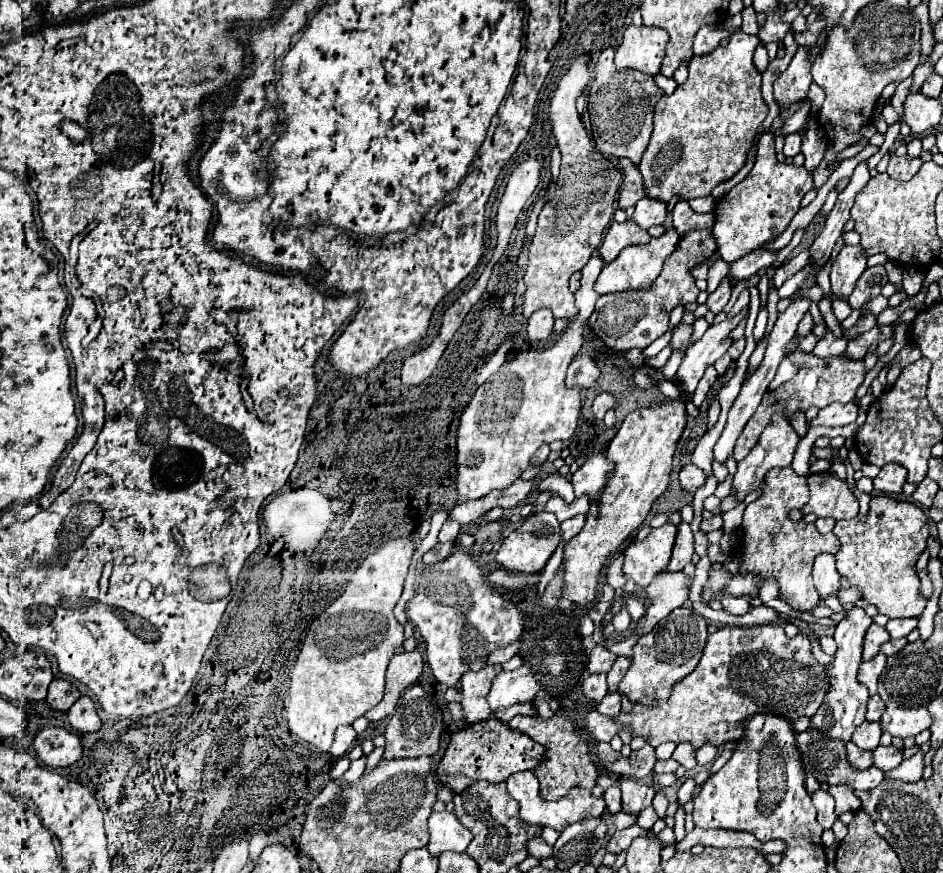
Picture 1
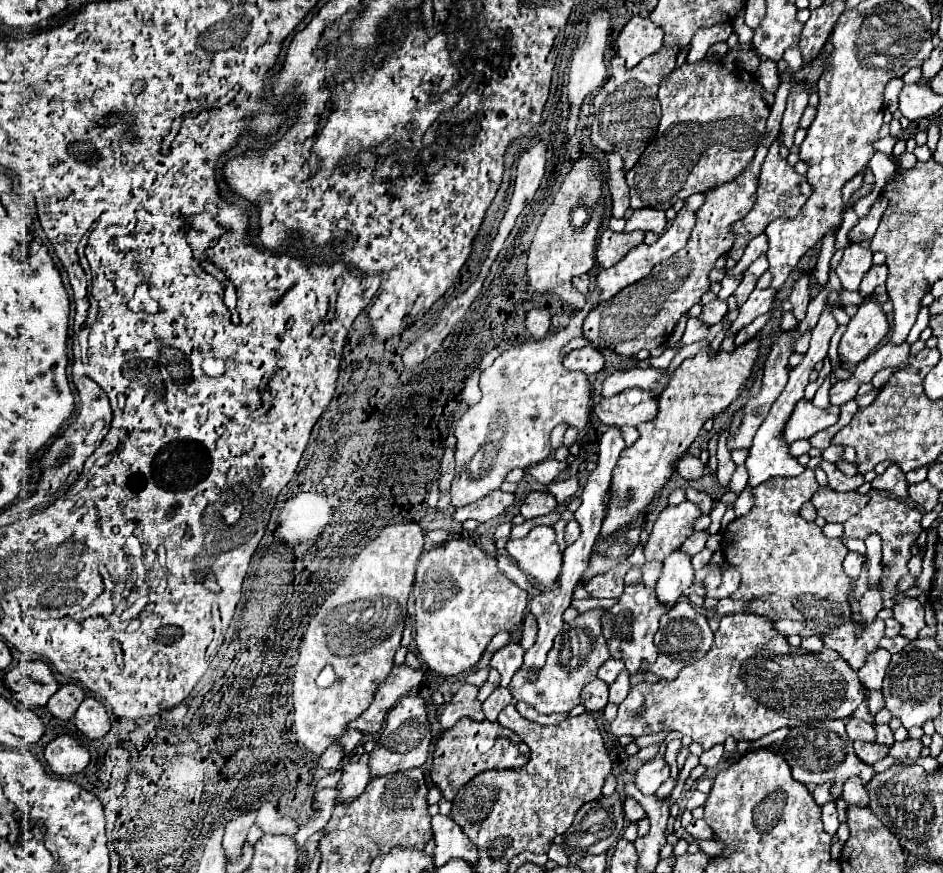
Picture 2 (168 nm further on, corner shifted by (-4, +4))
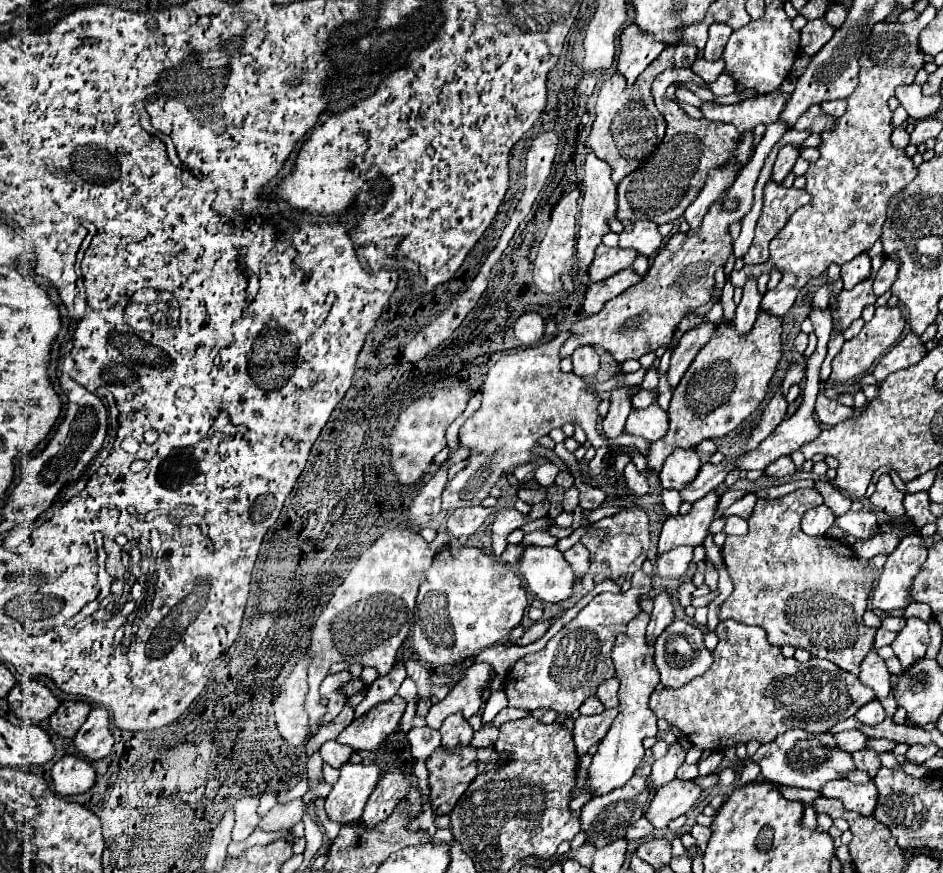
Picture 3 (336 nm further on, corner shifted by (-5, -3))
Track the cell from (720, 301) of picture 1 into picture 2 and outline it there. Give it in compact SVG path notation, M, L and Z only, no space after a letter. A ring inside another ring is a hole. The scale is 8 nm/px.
M715 299L715 301L711 301L711 303L707 303L707 305L703 307L701 319L703 319L707 325L715 325L715 323L719 323L719 321L725 317L725 313L727 313L727 301Z

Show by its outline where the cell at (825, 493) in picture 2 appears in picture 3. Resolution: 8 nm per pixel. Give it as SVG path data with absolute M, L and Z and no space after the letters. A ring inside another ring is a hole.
M860 510L860 512L846 512L844 516L836 518L836 524L846 532L852 534L854 538L860 540L868 540L872 536L876 536L878 528L876 528L876 514L868 512L868 510Z

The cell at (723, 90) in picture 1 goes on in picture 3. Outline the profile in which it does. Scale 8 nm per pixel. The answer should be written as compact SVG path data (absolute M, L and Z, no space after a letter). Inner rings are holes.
M670 68L654 78L652 96L656 100L660 114L666 120L666 136L656 148L656 152L652 152L652 156L648 156L648 160L644 160L644 164L636 172L620 180L618 184L618 218L620 220L630 220L630 222L652 220L656 224L674 222L696 200L700 188L704 186L706 174L712 168L726 164L732 154L736 154L736 158L742 164L748 162L748 154L752 148L752 134L744 136L744 140L738 142L736 140L738 134L736 134L736 128L732 128L732 124L710 122L706 118L702 120L690 118L666 94L666 88L670 88L674 82L696 84L696 86L704 84L702 78L698 78L690 68Z

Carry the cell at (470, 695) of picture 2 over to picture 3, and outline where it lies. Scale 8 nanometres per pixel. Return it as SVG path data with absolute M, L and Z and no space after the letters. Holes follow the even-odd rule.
M456 712L456 714L450 714L450 716L442 722L440 734L442 734L442 746L444 746L446 750L454 750L456 746L468 746L470 740L472 740L474 730L472 730L470 724L462 718L462 714Z

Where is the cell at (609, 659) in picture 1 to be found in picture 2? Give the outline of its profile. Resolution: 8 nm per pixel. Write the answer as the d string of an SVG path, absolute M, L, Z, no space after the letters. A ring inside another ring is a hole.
M607 659L601 667L599 667L599 673L597 673L597 677L599 679L603 679L603 681L607 681L607 683L611 683L611 681L615 681L615 677L619 675L619 671L623 669L625 665L623 665L623 661L619 661L619 659Z

